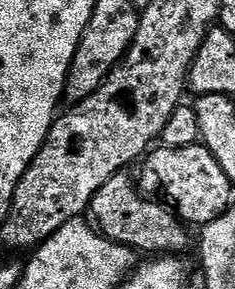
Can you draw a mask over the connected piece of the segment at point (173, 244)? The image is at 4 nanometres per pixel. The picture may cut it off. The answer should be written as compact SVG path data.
M127 172L114 174L109 180L105 180L105 184L101 184L101 188L93 196L93 200L87 206L86 217L92 226L108 238L110 242L116 242L122 246L130 246L136 252L142 252L147 256L179 256L184 252L183 249L187 245L192 245L193 238L187 235L188 227L162 201L152 200L144 195L139 189L136 179L127 175Z

